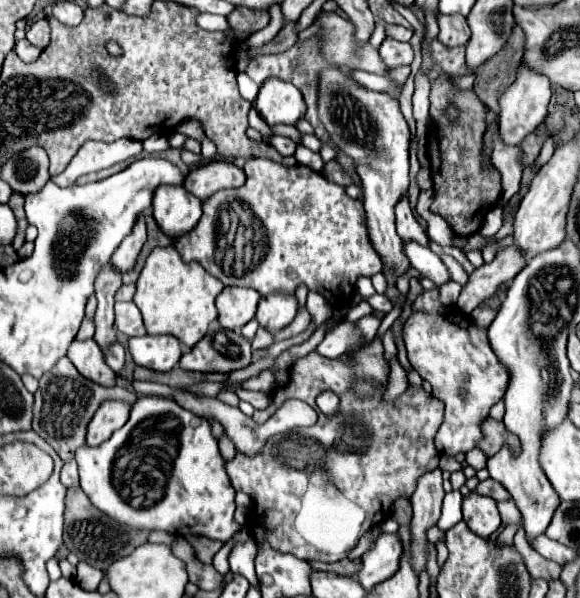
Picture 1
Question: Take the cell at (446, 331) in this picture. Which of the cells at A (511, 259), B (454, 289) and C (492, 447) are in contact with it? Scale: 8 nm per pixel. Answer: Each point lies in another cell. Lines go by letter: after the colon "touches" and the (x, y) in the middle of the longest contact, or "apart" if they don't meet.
A: touches (460, 312)
B: touches (441, 301)
C: touches (480, 430)

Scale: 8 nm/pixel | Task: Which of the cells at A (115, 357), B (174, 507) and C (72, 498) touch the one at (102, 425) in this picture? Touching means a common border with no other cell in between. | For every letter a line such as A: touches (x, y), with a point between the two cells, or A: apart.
A: apart
B: touches (113, 431)
C: apart

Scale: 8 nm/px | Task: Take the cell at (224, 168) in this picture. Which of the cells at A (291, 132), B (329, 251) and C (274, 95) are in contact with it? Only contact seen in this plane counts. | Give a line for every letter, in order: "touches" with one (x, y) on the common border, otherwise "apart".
A: apart
B: touches (229, 188)
C: apart

